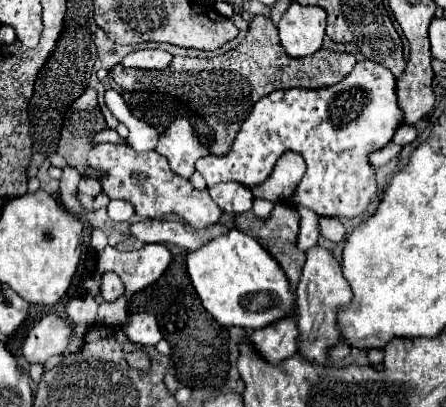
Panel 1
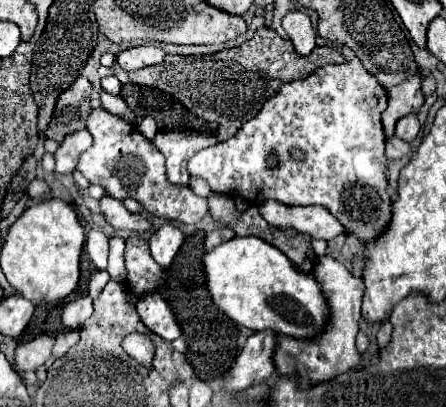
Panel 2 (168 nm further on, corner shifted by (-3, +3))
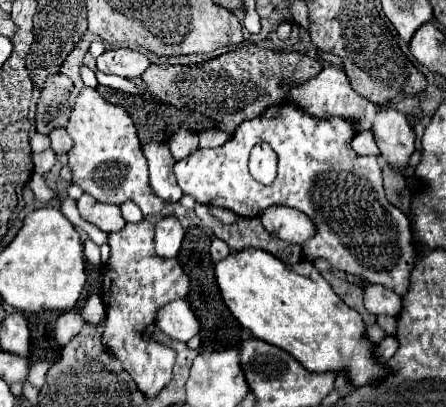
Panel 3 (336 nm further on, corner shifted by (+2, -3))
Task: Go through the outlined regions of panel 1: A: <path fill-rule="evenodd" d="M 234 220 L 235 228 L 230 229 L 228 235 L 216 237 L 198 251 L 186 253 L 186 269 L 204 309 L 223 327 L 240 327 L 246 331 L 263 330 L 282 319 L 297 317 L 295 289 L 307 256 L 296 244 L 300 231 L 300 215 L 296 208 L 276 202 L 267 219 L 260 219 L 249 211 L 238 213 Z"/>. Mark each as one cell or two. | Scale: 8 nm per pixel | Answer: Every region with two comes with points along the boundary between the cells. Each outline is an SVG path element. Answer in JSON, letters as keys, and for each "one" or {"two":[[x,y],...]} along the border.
{"A":{"two":[[235,228],[252,236],[276,260],[294,290]]}}

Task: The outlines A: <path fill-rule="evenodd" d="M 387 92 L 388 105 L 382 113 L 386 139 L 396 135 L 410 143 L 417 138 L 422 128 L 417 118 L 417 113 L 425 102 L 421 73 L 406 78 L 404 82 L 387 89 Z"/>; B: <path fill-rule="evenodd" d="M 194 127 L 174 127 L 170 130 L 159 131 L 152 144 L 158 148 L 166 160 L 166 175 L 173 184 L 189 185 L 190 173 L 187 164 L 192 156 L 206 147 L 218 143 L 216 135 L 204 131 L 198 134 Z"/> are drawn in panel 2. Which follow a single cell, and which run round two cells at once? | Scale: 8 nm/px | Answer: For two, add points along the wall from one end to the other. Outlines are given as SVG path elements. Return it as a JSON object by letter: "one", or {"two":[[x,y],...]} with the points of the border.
{"A":{"two":[[416,115],[414,113],[404,115],[395,124],[395,134]]},"B":"one"}

